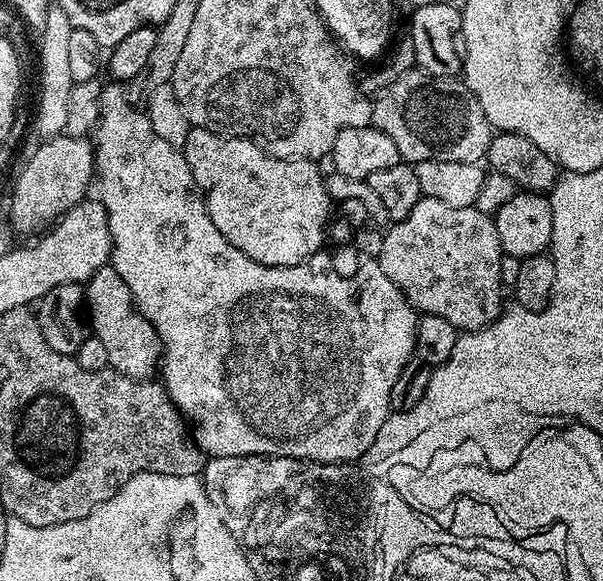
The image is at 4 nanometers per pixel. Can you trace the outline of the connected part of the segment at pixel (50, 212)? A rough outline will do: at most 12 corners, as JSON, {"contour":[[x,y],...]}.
{"contour":[[88,136],[39,141],[12,192],[13,233],[36,232],[94,184]]}

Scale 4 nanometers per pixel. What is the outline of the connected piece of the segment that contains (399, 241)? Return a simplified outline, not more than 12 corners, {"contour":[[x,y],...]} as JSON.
{"contour":[[425,196],[378,263],[417,313],[500,319],[496,221]]}

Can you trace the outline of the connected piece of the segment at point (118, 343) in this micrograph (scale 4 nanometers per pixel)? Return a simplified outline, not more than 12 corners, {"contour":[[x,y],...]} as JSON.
{"contour":[[118,270],[88,279],[86,316],[115,371],[146,380],[162,349]]}

